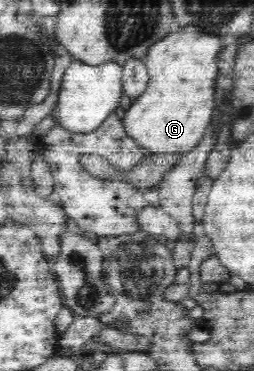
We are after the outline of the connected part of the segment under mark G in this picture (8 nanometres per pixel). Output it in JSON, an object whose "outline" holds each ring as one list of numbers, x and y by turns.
{"outline":[[191,25,178,27,177,33,167,35,149,48,143,57,149,82,122,118,123,129,139,147,150,154,184,154,198,146,212,122,214,84,219,74,217,54,222,46,218,35,198,31,198,27]]}

